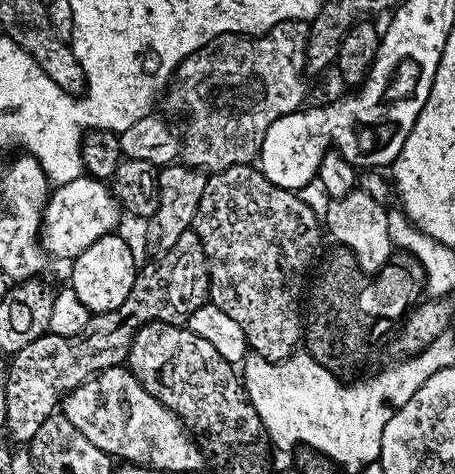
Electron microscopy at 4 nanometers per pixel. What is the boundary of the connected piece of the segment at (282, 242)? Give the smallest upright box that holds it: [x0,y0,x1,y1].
[192,165,322,362]

